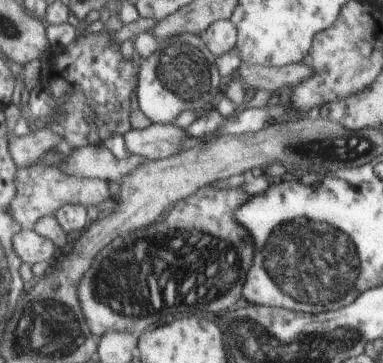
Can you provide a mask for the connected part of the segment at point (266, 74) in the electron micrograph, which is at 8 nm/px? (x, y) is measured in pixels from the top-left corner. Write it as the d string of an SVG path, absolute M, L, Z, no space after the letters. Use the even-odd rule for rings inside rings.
M305 61L300 63L285 65L281 67L258 67L251 68L249 65L241 64L238 67L240 80L244 87L254 89L266 89L271 92L282 87L298 85L300 81L305 81L312 77L312 67L308 67Z

